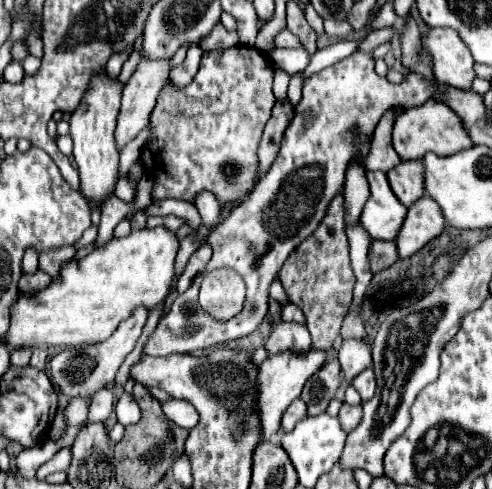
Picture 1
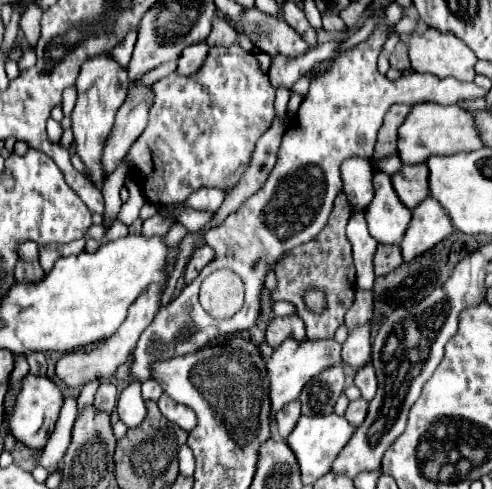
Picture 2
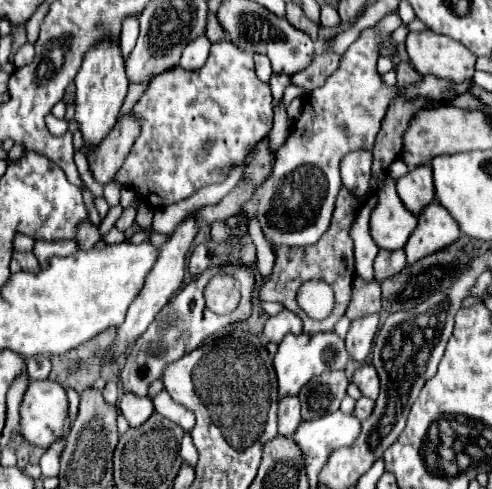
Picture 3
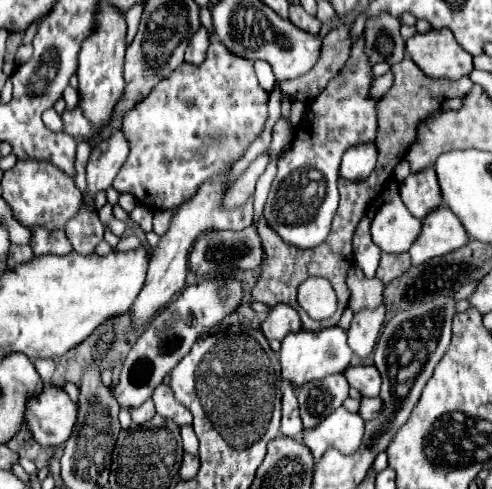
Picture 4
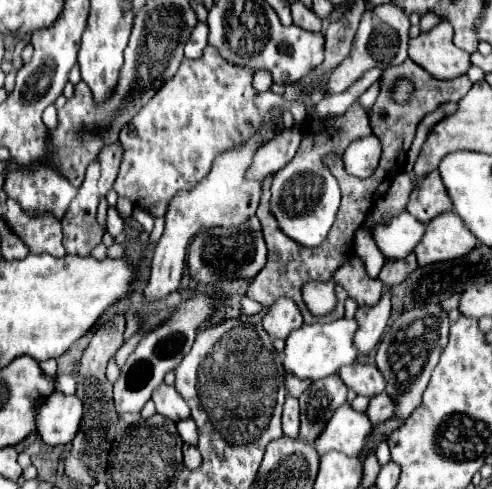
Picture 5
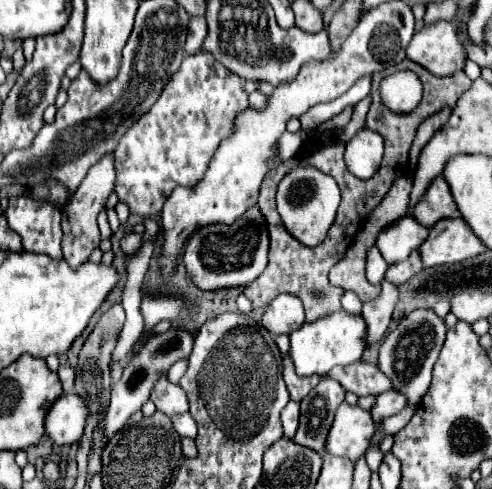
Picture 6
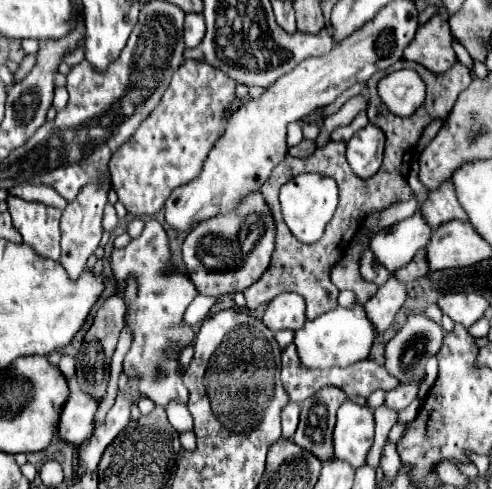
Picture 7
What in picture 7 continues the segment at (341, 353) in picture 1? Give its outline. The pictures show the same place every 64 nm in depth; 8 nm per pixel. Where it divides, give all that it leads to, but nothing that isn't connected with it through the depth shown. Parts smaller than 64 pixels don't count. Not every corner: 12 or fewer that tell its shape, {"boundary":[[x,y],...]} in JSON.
{"boundary":[[394,276],[364,304],[382,332],[406,302],[406,286]]}

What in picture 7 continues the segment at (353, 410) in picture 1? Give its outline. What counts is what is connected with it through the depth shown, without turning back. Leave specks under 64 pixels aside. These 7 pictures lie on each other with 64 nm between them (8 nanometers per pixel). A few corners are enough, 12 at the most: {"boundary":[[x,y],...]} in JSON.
{"boundary":[[400,384],[386,394],[386,406],[398,412],[418,398],[420,384]]}

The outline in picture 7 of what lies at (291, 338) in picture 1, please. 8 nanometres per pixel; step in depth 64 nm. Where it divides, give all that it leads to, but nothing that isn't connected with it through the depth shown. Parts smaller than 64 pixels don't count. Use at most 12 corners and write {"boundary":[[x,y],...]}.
{"boundary":[[292,292],[268,304],[262,322],[274,332],[300,330],[306,322],[302,296]]}

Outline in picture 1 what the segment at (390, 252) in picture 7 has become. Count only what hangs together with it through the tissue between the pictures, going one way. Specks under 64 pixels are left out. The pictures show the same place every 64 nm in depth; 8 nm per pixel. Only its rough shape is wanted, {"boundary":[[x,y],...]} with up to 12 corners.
{"boundary":[[368,172],[360,222],[374,240],[396,240],[408,208],[384,172]]}

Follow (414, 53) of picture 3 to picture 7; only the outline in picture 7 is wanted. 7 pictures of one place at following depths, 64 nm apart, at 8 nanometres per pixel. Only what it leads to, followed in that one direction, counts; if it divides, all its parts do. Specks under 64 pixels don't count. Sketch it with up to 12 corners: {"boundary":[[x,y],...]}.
{"boundary":[[442,14],[420,24],[404,60],[446,72],[456,54]]}

